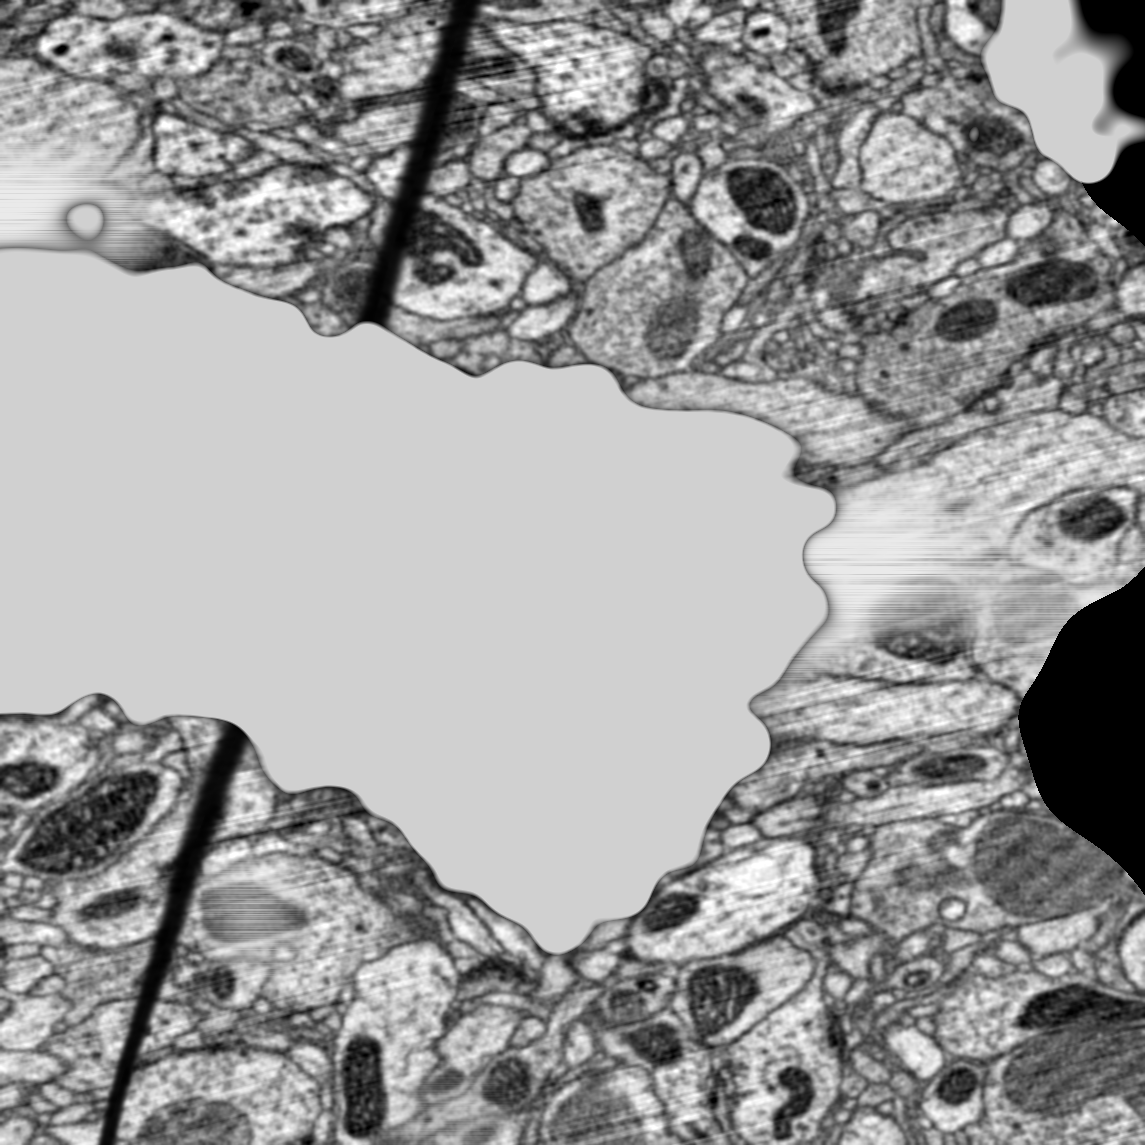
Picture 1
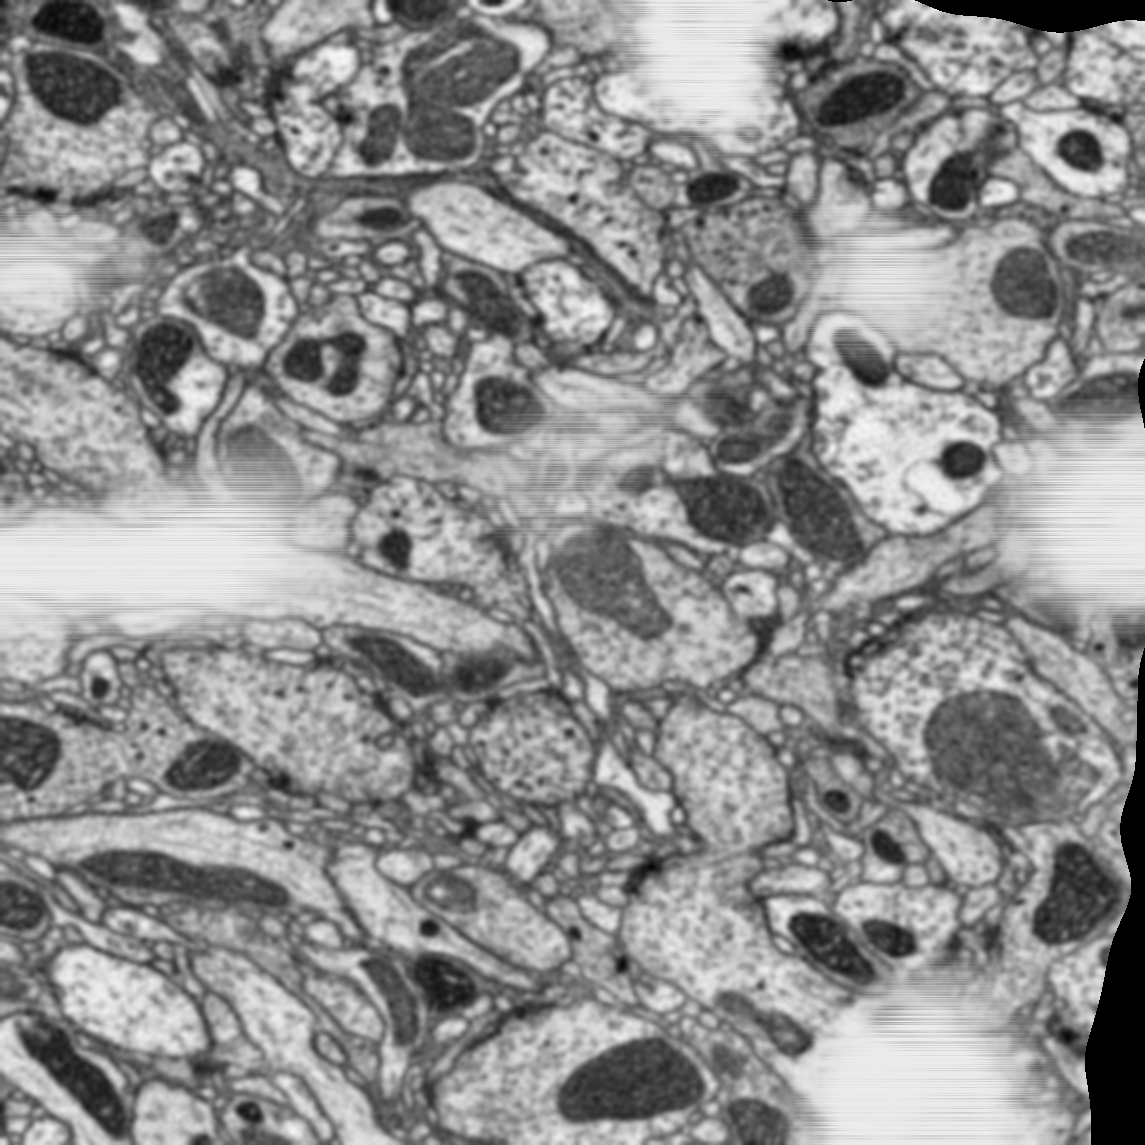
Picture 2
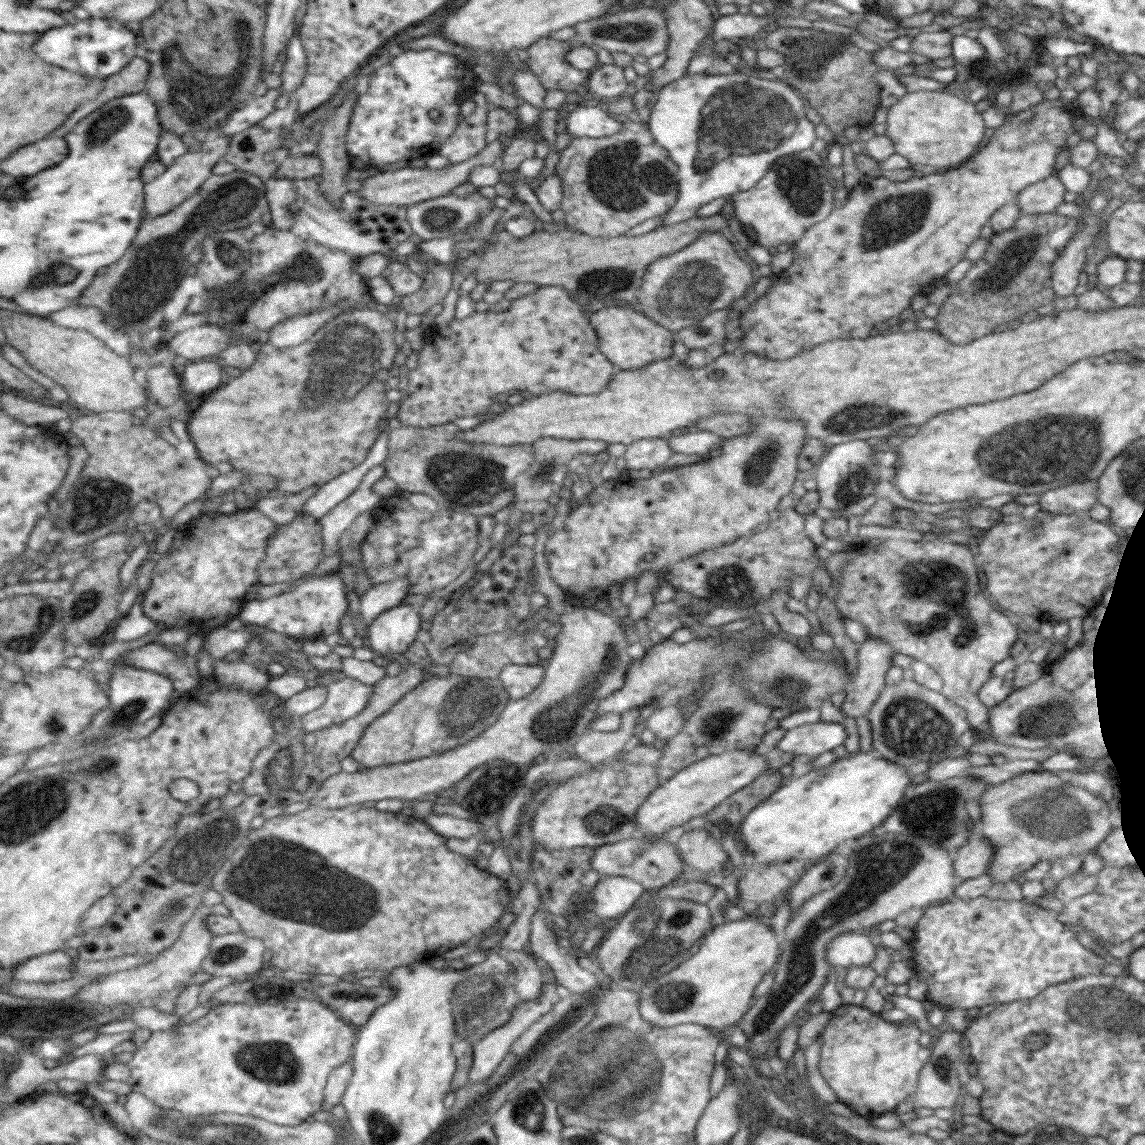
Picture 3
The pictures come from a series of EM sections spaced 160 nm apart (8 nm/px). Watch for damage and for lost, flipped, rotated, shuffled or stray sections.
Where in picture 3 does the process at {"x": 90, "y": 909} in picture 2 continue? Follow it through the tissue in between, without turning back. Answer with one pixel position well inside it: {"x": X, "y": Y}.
{"x": 874, "y": 656}

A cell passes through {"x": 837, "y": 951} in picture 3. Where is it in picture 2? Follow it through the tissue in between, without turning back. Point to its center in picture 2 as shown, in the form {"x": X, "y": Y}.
{"x": 47, "y": 1134}

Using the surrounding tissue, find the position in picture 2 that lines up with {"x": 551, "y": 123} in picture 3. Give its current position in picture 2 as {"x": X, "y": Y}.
{"x": 405, "y": 314}

